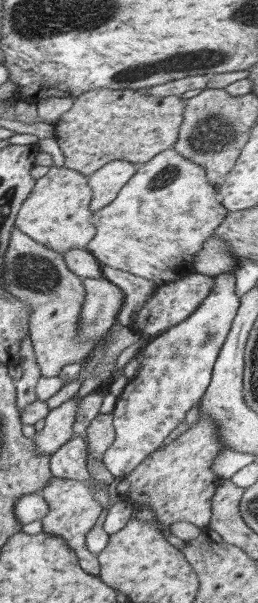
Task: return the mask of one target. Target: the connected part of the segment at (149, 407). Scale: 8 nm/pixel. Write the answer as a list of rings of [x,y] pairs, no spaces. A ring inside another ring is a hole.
[[[232,271],[211,278],[215,284],[211,286],[211,292],[202,303],[184,321],[147,338],[146,345],[135,355],[140,361],[139,367],[117,396],[114,409],[111,411],[115,436],[101,457],[104,467],[116,479],[126,476],[149,453],[157,449],[160,443],[184,421],[186,411],[192,409],[192,405],[199,401],[209,384],[215,358],[239,306],[239,296],[235,293],[235,276]]]

